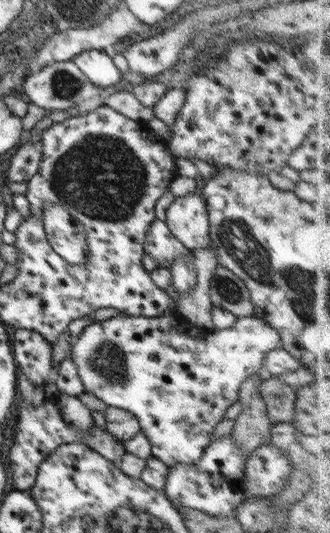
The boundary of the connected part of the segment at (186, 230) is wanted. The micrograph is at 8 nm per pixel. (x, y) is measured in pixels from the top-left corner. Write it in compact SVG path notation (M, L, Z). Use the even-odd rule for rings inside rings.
M195 192L181 197L174 196L166 212L165 223L185 248L191 251L208 248L210 222L203 196Z

